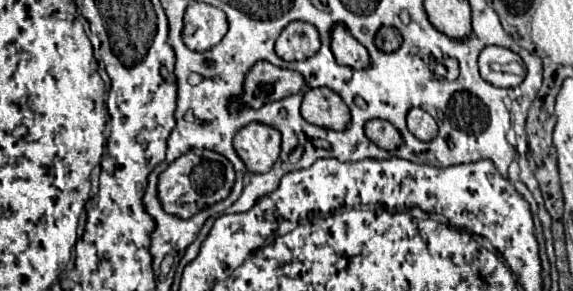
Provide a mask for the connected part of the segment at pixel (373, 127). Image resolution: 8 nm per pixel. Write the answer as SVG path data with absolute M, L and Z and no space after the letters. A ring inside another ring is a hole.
M368 120L364 126L366 136L384 150L396 150L402 144L398 130L386 120Z

